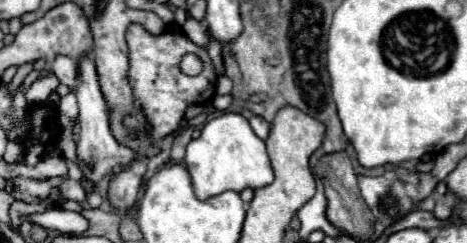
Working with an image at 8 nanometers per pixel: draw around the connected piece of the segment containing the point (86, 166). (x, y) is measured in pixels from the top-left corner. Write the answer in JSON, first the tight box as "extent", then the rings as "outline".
{"extent":[77,54,131,186],"outline":[[[85,54],[79,60],[79,86],[77,86],[77,102],[79,102],[79,142],[77,142],[77,166],[83,172],[83,178],[89,180],[93,186],[97,186],[107,174],[113,172],[115,166],[125,164],[131,160],[131,152],[121,146],[111,130],[109,130],[109,116],[107,116],[107,104],[105,98],[99,90],[99,82],[97,82],[97,72],[95,72],[95,64],[91,60],[89,54]]]}

